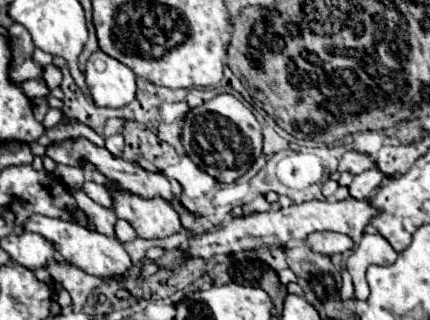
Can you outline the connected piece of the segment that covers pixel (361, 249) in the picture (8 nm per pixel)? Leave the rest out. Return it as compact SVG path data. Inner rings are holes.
M364 233L354 253L348 257L348 271L354 281L356 299L368 299L368 283L366 283L366 269L368 265L388 265L396 261L396 251L382 235L368 235Z

